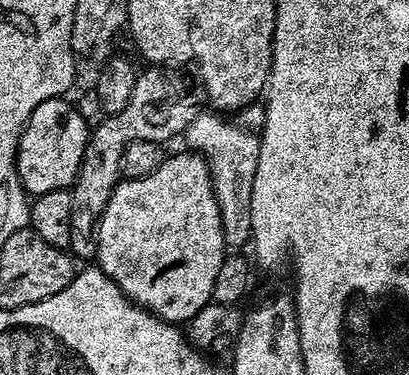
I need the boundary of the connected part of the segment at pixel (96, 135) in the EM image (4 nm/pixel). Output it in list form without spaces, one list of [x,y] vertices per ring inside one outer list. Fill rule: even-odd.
[[[148,66],[145,69],[145,72],[143,69],[136,77],[134,90],[130,93],[130,102],[122,106],[122,110],[105,115],[91,129],[82,166],[70,189],[72,229],[68,248],[77,261],[91,261],[96,255],[96,228],[100,224],[100,215],[106,210],[106,202],[110,202],[110,194],[114,194],[122,179],[120,167],[126,146],[130,146],[130,142],[135,140],[149,140],[163,145],[164,140],[172,140],[175,136],[177,139],[187,130],[188,124],[194,122],[198,113],[197,107],[179,100],[168,89],[168,80],[160,73],[163,71],[159,67]]]

